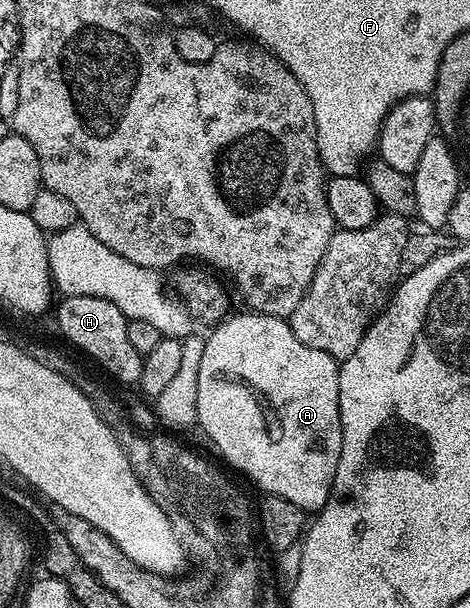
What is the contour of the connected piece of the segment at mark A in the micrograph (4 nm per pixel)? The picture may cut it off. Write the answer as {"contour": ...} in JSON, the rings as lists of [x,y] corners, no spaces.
{"contour":[[[254,312],[232,313],[214,327],[210,335],[206,335],[201,352],[201,368],[197,372],[197,426],[207,433],[207,438],[223,453],[223,458],[235,470],[248,474],[264,491],[264,495],[276,494],[292,504],[297,504],[304,512],[318,512],[329,500],[333,488],[333,476],[337,476],[337,460],[341,460],[341,444],[343,443],[343,425],[339,411],[339,368],[340,363],[329,352],[321,352],[317,348],[309,348],[309,344],[301,344],[297,336],[293,336],[290,321],[268,314]]]}

